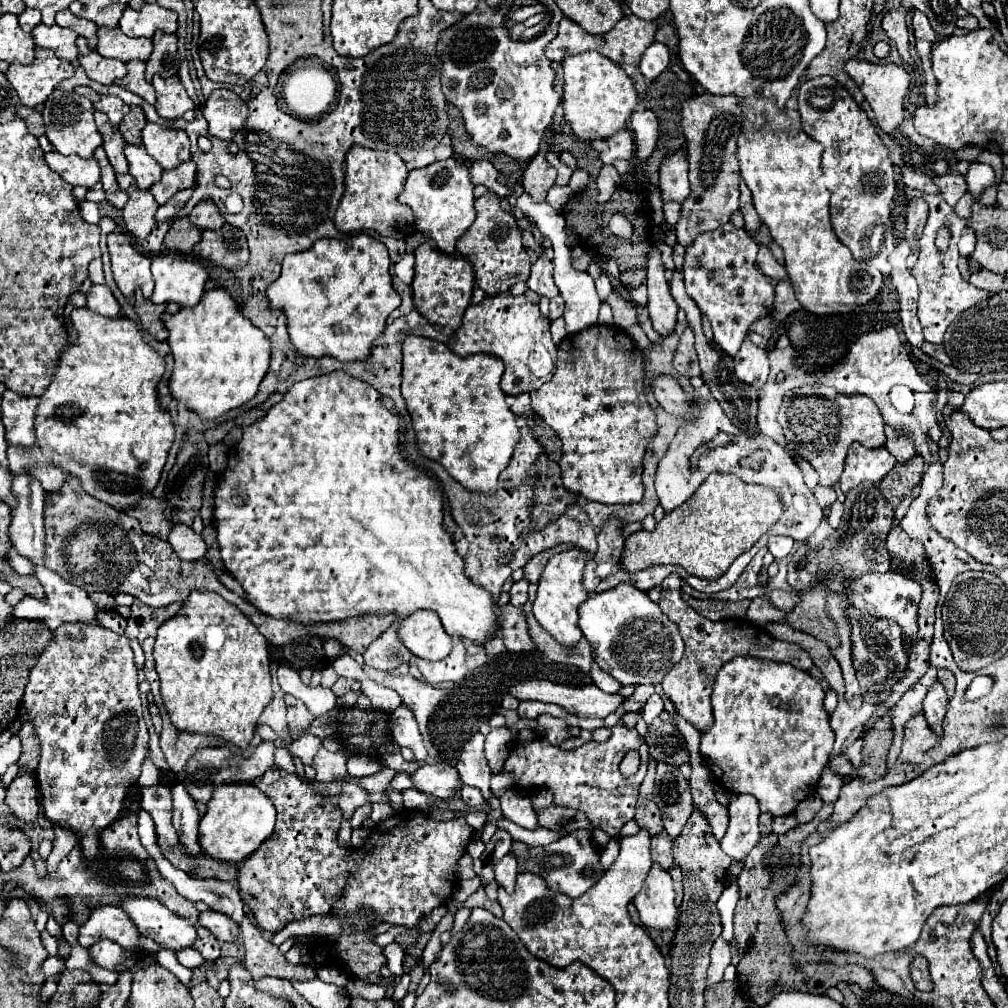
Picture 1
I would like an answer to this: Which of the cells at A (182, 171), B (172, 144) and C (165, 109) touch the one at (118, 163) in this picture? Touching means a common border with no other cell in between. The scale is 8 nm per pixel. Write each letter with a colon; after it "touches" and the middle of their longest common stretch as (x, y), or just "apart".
A: apart
B: apart
C: apart

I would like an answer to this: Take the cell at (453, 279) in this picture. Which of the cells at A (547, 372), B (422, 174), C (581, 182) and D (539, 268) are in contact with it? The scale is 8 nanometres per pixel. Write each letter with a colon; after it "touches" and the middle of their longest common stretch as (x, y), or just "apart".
A: touches (462, 317)
B: touches (439, 248)
C: apart
D: apart

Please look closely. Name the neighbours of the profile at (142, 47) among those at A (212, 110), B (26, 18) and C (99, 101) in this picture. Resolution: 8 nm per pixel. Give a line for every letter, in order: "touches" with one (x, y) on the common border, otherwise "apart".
A: apart
B: apart
C: apart

